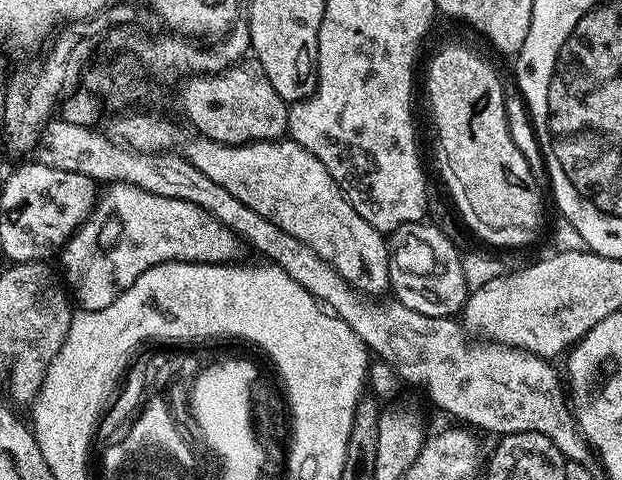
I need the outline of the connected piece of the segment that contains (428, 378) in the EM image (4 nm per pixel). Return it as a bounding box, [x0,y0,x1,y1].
[36,117,591,463]

